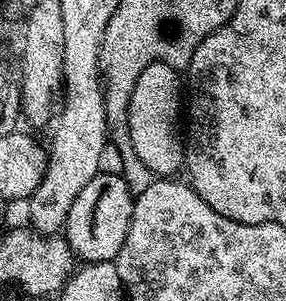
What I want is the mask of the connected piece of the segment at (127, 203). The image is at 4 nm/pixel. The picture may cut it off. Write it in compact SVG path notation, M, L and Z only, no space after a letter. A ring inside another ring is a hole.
M99 172L93 179L89 179L81 195L73 199L73 207L69 207L65 226L67 242L76 258L83 263L114 262L121 251L121 243L125 243L125 235L129 235L134 206L135 197L122 175L105 175Z

